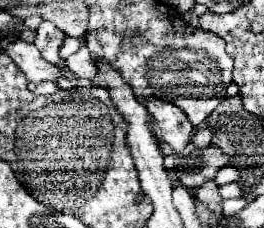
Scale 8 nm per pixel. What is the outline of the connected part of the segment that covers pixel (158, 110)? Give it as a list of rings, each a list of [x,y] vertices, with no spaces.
[[[157,97],[147,99],[147,111],[155,119],[153,131],[157,139],[171,145],[175,153],[181,153],[193,137],[193,125],[189,123],[187,115],[177,105],[171,105],[169,101]]]

